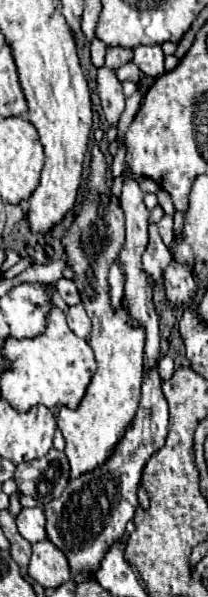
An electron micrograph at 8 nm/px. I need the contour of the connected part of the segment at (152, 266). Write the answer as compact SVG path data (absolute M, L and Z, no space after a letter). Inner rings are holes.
M150 225L148 227L148 233L150 233L150 241L148 241L148 247L142 255L142 271L154 281L154 285L162 279L164 275L164 269L168 267L168 263L172 261L172 255L168 251L168 247L162 243L160 235L158 235L158 227L156 225Z

